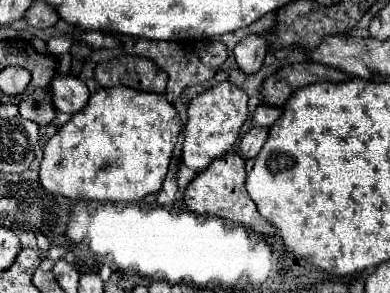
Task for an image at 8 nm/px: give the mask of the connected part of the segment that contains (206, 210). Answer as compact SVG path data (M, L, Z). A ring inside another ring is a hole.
M230 151L224 157L212 161L212 165L208 169L204 169L202 173L198 173L194 177L194 181L186 187L184 191L184 203L188 205L190 211L200 213L200 215L216 215L222 219L230 219L238 225L244 225L264 237L272 237L276 233L276 227L272 223L268 223L256 209L254 201L250 199L250 195L246 193L244 187L244 179L246 179L246 171L244 171L244 159Z

